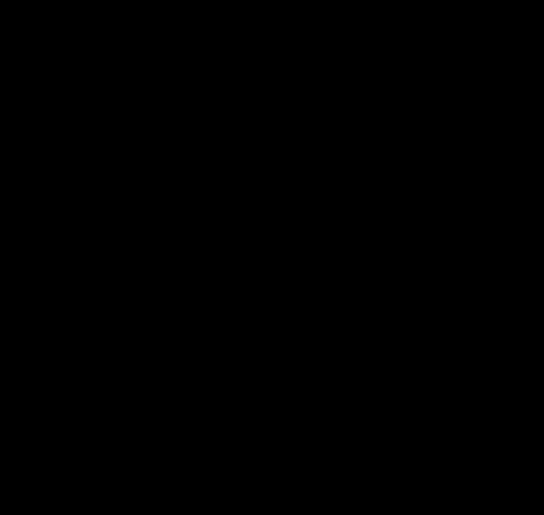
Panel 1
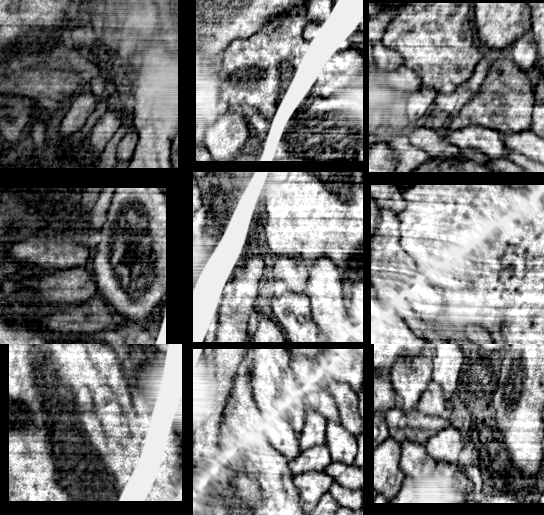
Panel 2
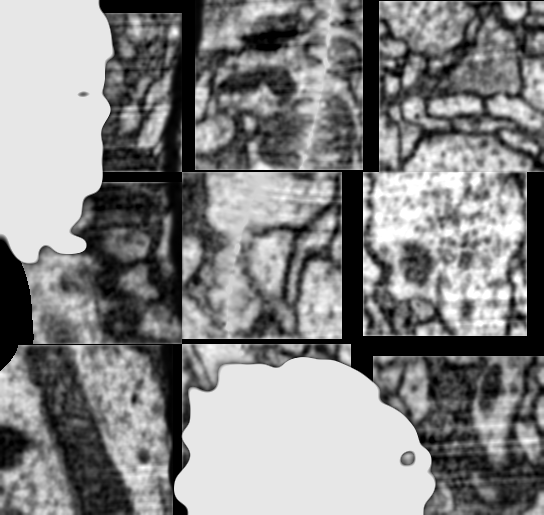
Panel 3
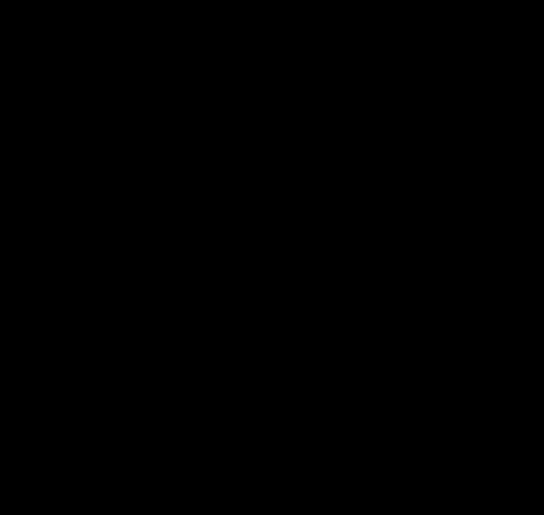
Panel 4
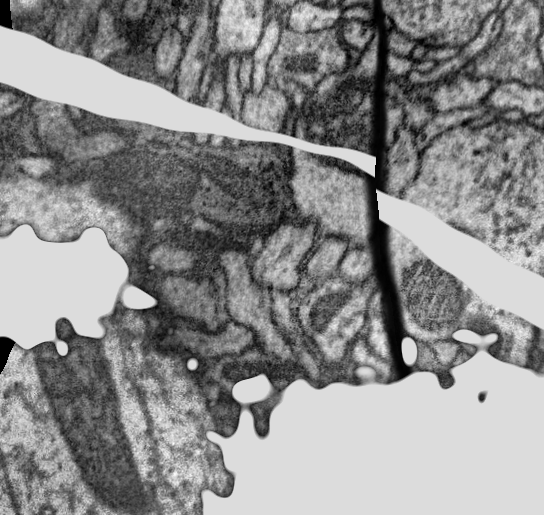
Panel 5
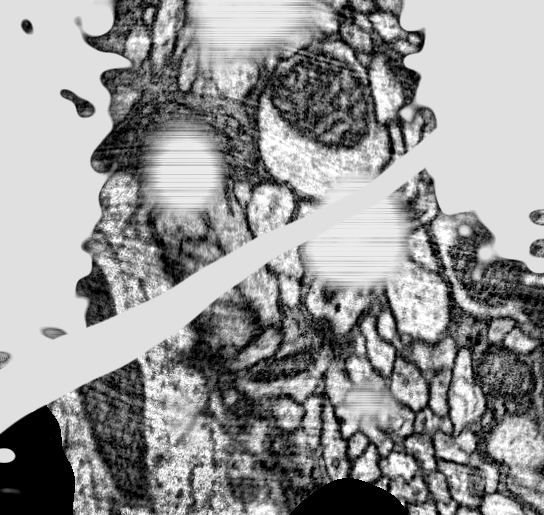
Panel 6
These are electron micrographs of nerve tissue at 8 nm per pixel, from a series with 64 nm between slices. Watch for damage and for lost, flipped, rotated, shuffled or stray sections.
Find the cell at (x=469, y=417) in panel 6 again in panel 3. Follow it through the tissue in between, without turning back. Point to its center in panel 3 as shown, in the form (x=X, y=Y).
(x=415, y=390)

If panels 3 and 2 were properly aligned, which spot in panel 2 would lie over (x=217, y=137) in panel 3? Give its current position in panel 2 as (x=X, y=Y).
(x=228, y=128)

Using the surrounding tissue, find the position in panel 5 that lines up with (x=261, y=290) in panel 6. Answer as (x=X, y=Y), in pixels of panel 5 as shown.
(x=247, y=289)

